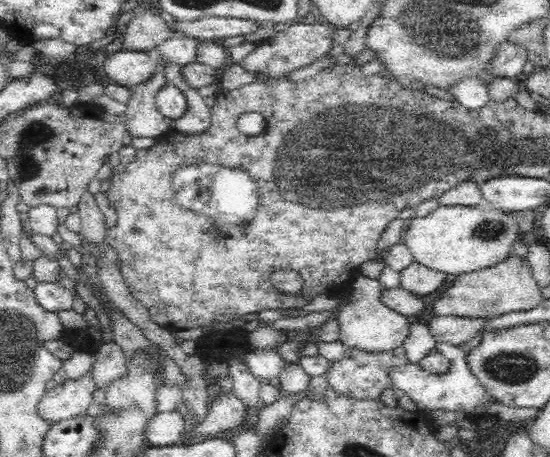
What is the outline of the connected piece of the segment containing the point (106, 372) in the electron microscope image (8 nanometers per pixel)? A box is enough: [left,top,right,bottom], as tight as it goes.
[92,341,126,388]

